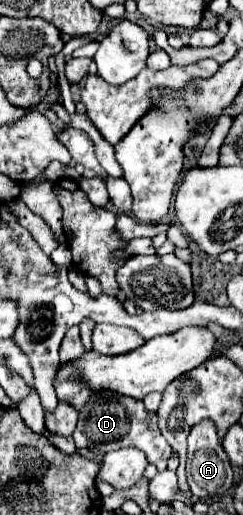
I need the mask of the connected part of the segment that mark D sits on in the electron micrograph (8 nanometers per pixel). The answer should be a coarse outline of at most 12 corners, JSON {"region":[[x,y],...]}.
{"region":[[93,391],[79,409],[77,449],[135,447],[159,471],[169,443],[143,401]]}

